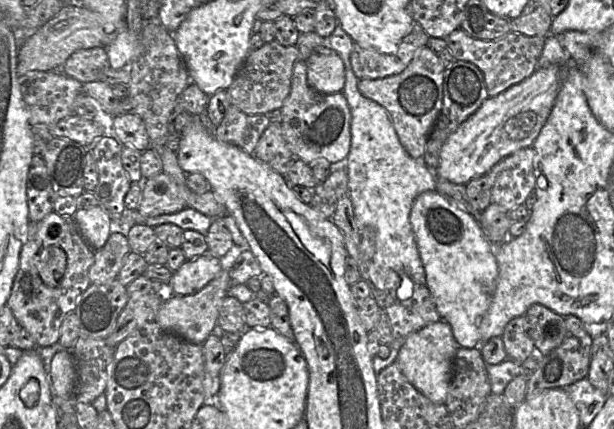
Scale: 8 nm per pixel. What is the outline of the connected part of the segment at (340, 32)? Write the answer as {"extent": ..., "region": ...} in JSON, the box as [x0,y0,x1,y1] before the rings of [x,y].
{"extent":[327,24,437,286],"region":[[[338,24],[329,36],[327,45],[338,53],[345,67],[345,86],[342,93],[346,97],[351,111],[351,146],[344,166],[348,174],[348,195],[354,208],[358,228],[359,230],[370,228],[374,233],[375,254],[372,261],[379,276],[383,279],[384,286],[389,270],[397,272],[401,279],[409,277],[414,283],[426,286],[425,269],[412,230],[410,212],[418,195],[425,191],[437,191],[436,173],[423,160],[414,159],[407,153],[400,143],[387,110],[360,93],[358,89],[360,79],[355,75],[350,61],[354,40],[343,30],[341,25]]]}

